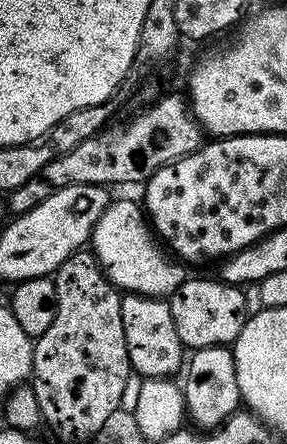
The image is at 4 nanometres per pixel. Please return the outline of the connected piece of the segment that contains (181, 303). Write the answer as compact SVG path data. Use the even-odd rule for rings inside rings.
M187 278L168 297L171 319L186 349L223 348L232 346L239 338L247 319L245 296L236 284L227 284L220 278L193 280Z

